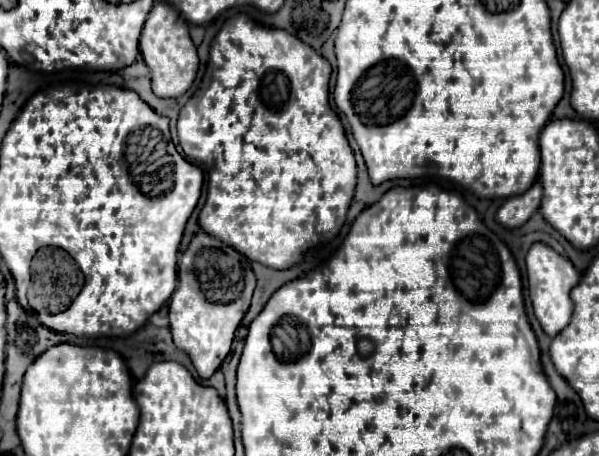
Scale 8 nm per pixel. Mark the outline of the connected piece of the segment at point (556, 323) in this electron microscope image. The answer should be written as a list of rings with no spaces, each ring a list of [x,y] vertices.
[[[535,242],[527,252],[527,278],[529,278],[529,296],[535,308],[535,316],[541,322],[545,334],[551,338],[557,336],[571,320],[573,314],[573,302],[569,298],[569,292],[577,286],[581,274],[573,266],[573,262],[561,254],[557,254],[551,246],[543,242]]]

